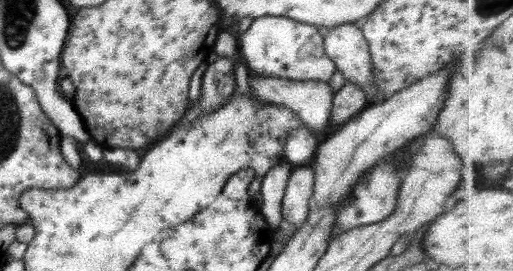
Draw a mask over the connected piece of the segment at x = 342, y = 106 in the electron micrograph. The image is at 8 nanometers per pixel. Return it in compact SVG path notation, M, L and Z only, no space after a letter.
M347 81L342 89L333 94L330 123L343 125L358 115L369 104L362 88Z

